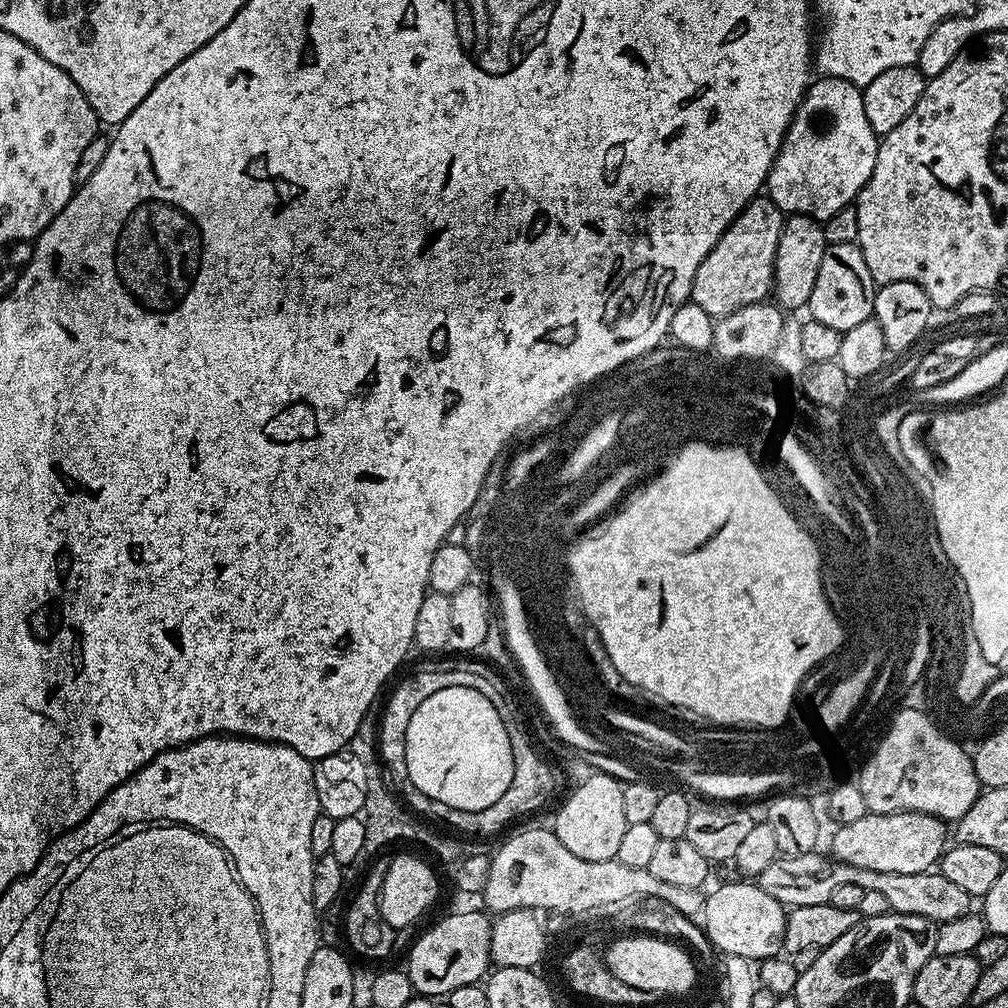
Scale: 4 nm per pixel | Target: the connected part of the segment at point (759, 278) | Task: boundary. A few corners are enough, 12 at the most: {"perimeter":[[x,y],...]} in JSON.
{"perimeter":[[750,201],[702,258],[691,303],[767,301],[785,213]]}

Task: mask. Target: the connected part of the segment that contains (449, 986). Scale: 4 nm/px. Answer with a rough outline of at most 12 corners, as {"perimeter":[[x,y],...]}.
{"perimeter":[[452,912],[412,944],[413,989],[447,997],[489,975],[492,920]]}

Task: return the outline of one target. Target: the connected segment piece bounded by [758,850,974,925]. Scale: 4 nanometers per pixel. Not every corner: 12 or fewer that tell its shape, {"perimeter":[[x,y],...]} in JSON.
{"perimeter":[[823,851],[779,855],[758,877],[785,909],[878,890],[889,909],[937,925],[973,897],[939,870],[886,874]]}

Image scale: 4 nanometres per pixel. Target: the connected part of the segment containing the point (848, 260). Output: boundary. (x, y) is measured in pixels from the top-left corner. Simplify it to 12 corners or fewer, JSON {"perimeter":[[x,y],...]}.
{"perimeter":[[829,244],[806,308],[843,334],[873,317],[859,244]]}

